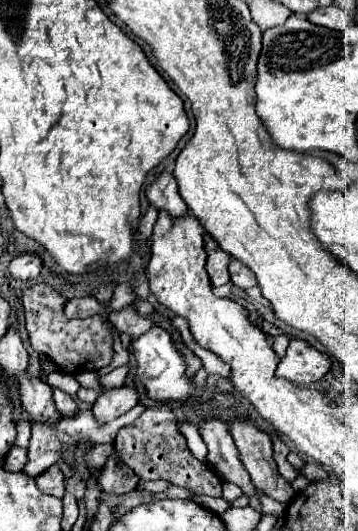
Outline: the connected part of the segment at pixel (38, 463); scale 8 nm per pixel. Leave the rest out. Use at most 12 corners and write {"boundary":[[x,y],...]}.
{"boundary":[[145,407],[103,426],[91,409],[35,423],[25,473],[43,473],[79,443],[113,443]]}

